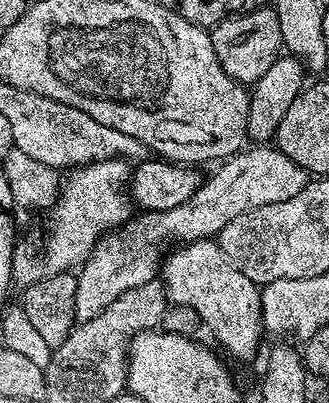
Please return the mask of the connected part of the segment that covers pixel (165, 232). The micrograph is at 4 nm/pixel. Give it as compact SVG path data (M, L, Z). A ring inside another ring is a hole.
M258 143L249 149L243 148L233 157L225 158L217 166L211 177L203 180L196 195L184 199L180 207L168 211L141 212L131 216L125 225L104 233L94 244L94 250L77 270L75 322L96 319L112 299L120 299L124 291L148 283L159 272L163 260L165 245L175 243L193 243L213 238L229 221L236 219L244 211L264 207L272 203L284 203L292 195L300 195L304 187L312 180L311 174L299 163L281 153L277 147Z

